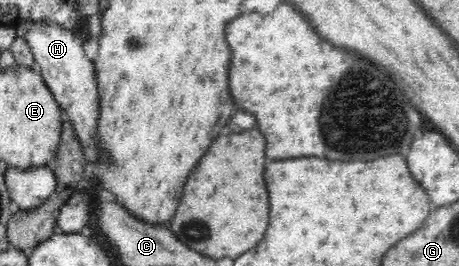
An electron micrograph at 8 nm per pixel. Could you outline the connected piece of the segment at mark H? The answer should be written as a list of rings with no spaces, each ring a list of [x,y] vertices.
[[[30,21],[17,27],[16,35],[24,38],[30,52],[34,56],[34,63],[43,81],[51,91],[63,115],[72,121],[73,129],[78,133],[77,139],[84,147],[96,147],[96,119],[99,117],[100,100],[99,89],[94,76],[94,64],[84,54],[84,43],[73,30],[62,28],[48,22]]]

